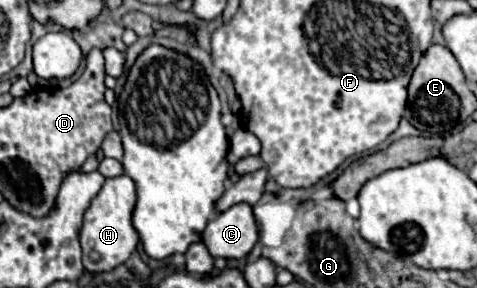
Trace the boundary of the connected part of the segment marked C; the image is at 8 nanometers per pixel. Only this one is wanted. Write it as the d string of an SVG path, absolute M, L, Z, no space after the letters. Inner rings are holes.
M249 204L219 212L203 232L203 244L213 258L245 258L257 244L257 224Z

